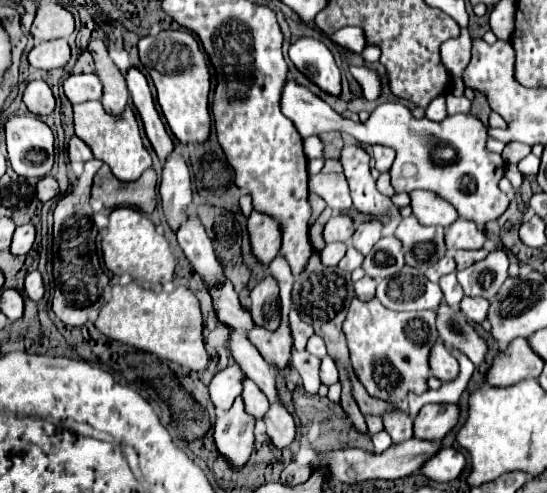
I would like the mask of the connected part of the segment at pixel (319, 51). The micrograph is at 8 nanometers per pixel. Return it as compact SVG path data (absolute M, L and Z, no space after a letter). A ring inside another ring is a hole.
M300 37L290 47L288 55L292 63L322 91L340 95L340 69L324 43L312 37Z

